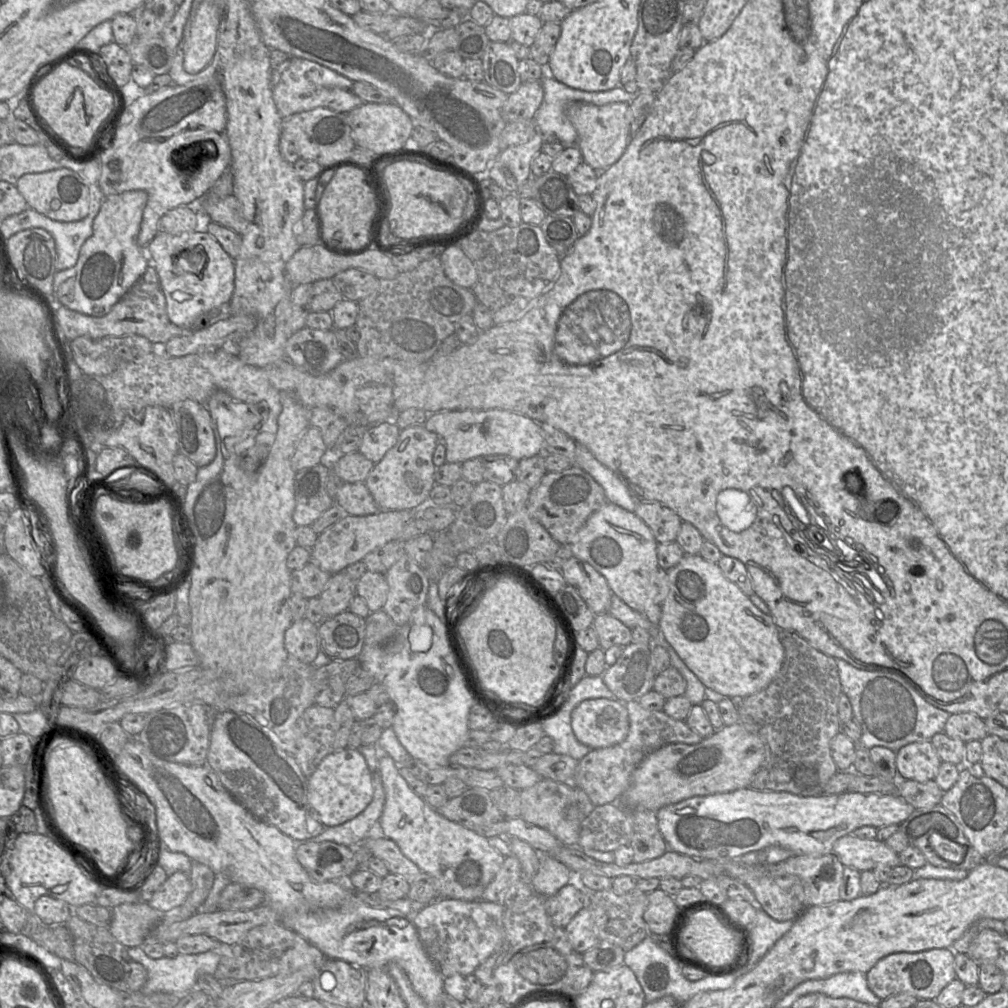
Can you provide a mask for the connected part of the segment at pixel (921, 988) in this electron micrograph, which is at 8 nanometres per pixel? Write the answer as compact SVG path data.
M935 948L921 952L897 952L880 959L867 973L870 990L880 999L909 994L917 999L935 1000L956 977L955 952L951 948Z

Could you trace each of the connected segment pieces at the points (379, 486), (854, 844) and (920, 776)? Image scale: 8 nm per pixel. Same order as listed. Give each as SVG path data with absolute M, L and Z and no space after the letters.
M422 424L401 429L396 444L374 465L365 480L381 510L420 511L429 503L430 492L436 484L433 454L439 441L439 435L427 430Z
M848 834L834 842L832 851L844 866L859 872L872 871L877 865L893 868L901 864L899 855L877 838L861 839Z
M931 741L909 743L896 752L897 779L934 780L941 763Z

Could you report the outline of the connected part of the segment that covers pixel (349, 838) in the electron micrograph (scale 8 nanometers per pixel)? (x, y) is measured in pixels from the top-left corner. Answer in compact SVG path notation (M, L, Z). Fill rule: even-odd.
M379 771L372 773L374 795L366 809L354 819L334 827L327 827L311 842L331 841L347 847L360 847L366 837L377 829L385 804L385 792Z

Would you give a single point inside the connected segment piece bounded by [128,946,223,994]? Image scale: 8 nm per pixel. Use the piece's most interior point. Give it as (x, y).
(179, 974)

